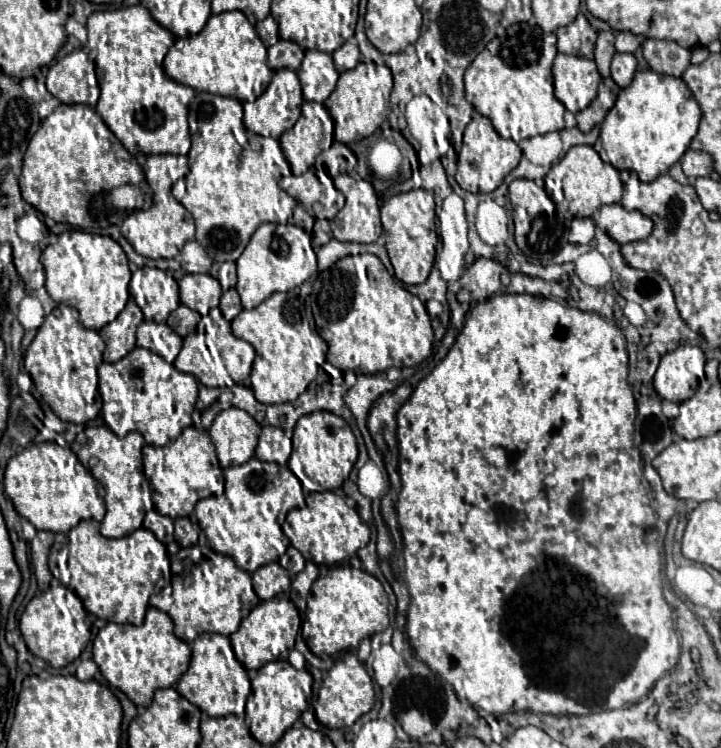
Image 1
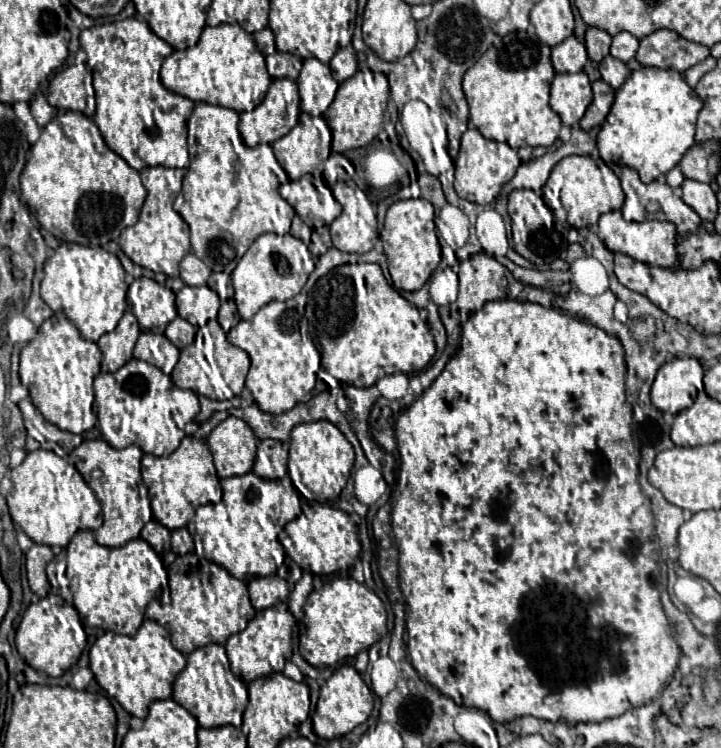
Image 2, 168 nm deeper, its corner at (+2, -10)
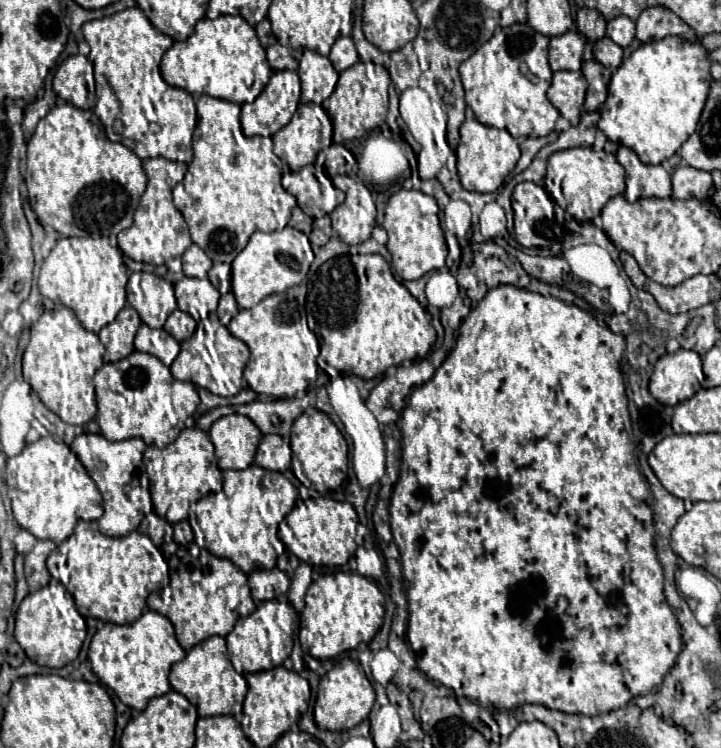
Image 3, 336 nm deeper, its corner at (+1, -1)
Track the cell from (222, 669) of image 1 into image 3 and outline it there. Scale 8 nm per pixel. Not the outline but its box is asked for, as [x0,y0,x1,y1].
[170,635,248,717]

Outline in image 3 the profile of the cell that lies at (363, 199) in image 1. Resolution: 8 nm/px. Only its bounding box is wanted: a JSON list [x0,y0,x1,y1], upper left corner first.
[330,175,376,245]

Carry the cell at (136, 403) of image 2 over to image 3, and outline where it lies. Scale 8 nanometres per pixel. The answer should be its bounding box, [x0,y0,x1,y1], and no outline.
[94,351,200,449]

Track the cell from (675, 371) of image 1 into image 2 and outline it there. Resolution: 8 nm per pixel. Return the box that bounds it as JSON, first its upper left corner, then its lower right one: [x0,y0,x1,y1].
[651,358,704,414]

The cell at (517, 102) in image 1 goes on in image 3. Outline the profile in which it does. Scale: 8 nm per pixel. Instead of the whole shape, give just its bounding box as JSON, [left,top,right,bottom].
[460,23,560,137]

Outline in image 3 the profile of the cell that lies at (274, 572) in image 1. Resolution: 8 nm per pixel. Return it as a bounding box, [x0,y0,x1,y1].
[248,567,290,601]

